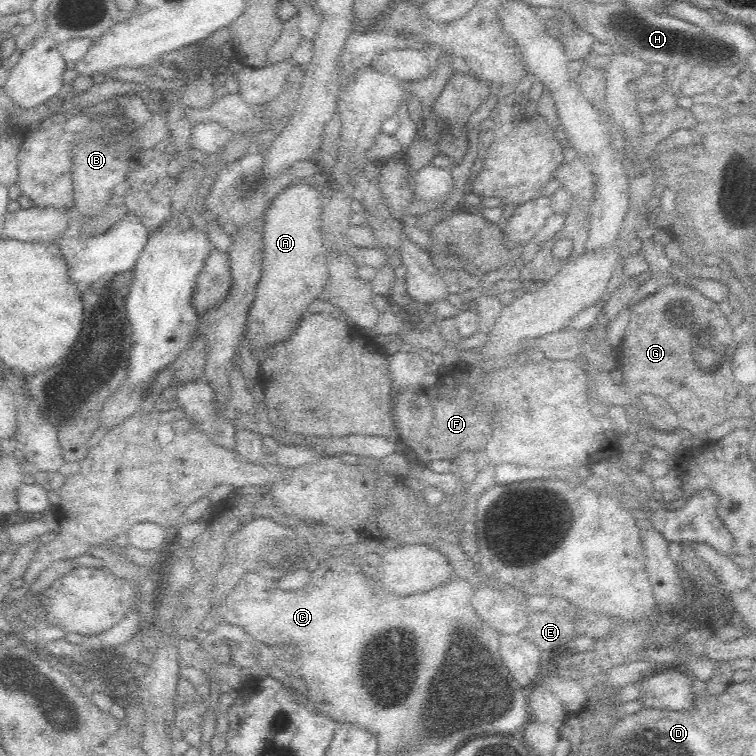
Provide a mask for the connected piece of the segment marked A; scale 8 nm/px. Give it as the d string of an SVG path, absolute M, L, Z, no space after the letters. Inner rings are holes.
M302 180L298 186L290 186L278 194L268 206L262 218L262 263L261 278L255 290L256 300L247 316L247 338L252 354L257 361L264 358L268 346L286 340L300 324L302 314L308 306L322 297L328 280L328 255L320 232L320 214L327 192L325 183L322 190L316 190ZM320 196L324 196L320 204Z

